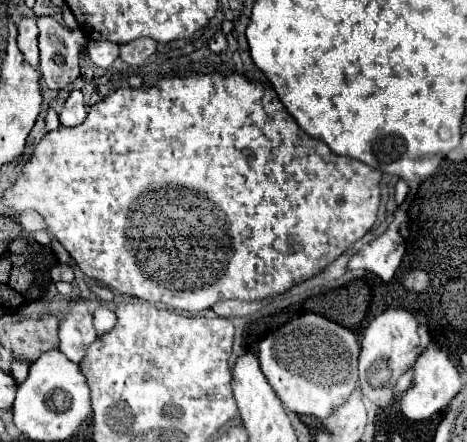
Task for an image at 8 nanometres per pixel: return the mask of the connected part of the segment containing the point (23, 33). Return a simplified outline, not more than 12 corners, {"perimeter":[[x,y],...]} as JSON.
{"perimeter":[[34,18],[18,24],[18,48],[38,68],[38,28]]}

